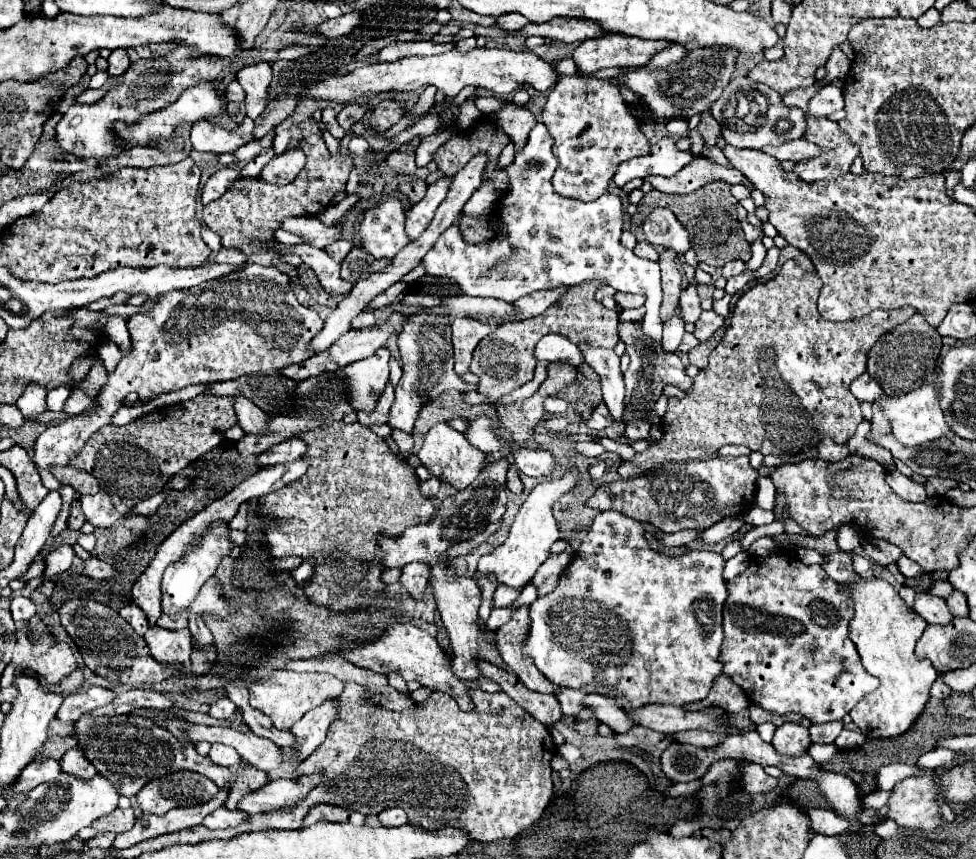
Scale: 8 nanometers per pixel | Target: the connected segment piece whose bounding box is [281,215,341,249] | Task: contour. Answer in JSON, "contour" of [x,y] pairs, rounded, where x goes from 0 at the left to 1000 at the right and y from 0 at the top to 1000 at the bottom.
{"contour":[[[304,253],[304,255],[292,255],[292,260],[288,260],[288,267],[313,278],[315,283],[331,290],[335,288],[337,283],[349,278],[347,276],[347,264],[335,264],[331,262],[325,253]]]}

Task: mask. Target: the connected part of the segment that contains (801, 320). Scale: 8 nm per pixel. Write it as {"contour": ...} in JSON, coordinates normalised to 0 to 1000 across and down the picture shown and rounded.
{"contour":[[[808,302],[792,325],[761,341],[749,362],[749,376],[743,383],[741,395],[726,413],[726,425],[716,432],[710,451],[702,455],[702,464],[685,462],[683,481],[677,488],[679,509],[663,525],[653,527],[647,537],[638,537],[634,553],[644,558],[655,555],[681,537],[722,534],[735,527],[735,523],[741,518],[763,518],[782,530],[810,532],[837,520],[837,516],[841,516],[845,509],[853,511],[856,516],[868,516],[884,488],[880,467],[870,455],[870,446],[886,432],[888,411],[894,399],[899,399],[899,395],[911,383],[927,376],[940,362],[935,362],[935,357],[913,362],[899,360],[880,374],[851,376],[837,362],[839,336],[839,320],[823,315]]]}

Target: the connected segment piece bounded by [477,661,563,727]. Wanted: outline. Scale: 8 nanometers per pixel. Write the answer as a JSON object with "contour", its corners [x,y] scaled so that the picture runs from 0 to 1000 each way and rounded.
{"contour":[[[493,769],[489,776],[493,776],[493,783],[507,793],[513,804],[517,804],[530,821],[534,821],[542,832],[546,832],[550,839],[554,839],[558,846],[567,846],[569,842],[575,839],[577,830],[573,825],[573,818],[567,809],[556,809],[540,802],[528,783],[522,783],[517,779],[511,779],[503,774],[501,769]]]}

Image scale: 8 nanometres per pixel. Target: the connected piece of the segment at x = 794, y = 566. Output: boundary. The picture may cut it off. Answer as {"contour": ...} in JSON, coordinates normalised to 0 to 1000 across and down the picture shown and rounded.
{"contour":[[[788,646],[788,648],[769,648],[767,651],[767,660],[763,667],[759,667],[757,672],[753,672],[751,676],[745,679],[747,686],[747,695],[743,700],[741,707],[741,732],[743,732],[743,744],[739,751],[739,760],[737,760],[737,769],[741,772],[741,783],[747,786],[767,811],[767,816],[780,821],[782,825],[790,828],[790,830],[819,830],[825,832],[827,837],[831,837],[831,842],[847,842],[847,839],[856,839],[862,837],[864,832],[868,832],[876,818],[880,818],[890,804],[899,802],[899,790],[894,790],[886,776],[882,774],[880,760],[876,756],[876,749],[870,744],[870,735],[868,728],[874,721],[874,704],[872,697],[860,686],[860,679],[849,674],[847,667],[841,662],[841,658],[825,658],[819,651],[808,651],[802,646]]]}

